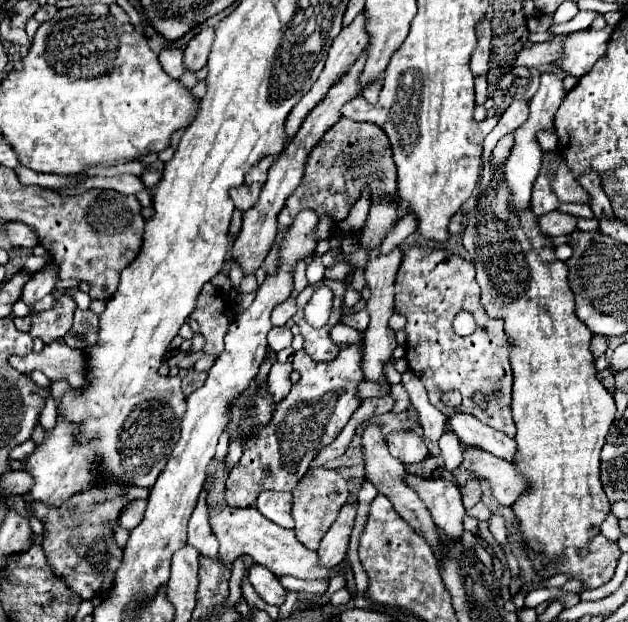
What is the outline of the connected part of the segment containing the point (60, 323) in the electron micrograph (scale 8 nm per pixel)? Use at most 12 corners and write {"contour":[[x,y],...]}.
{"contour":[[57,294],[49,310],[31,316],[33,338],[63,338],[73,322],[75,300]]}

